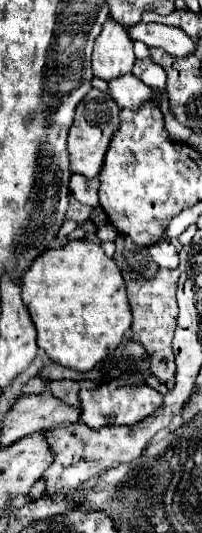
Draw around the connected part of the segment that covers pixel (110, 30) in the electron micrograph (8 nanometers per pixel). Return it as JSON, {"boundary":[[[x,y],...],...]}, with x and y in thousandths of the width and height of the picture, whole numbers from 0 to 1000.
{"boundary":[[[530,38],[510,45],[490,71],[470,75],[460,139],[480,146],[550,150],[639,139],[658,120],[668,120],[658,75],[639,71],[629,56],[599,45]]]}

